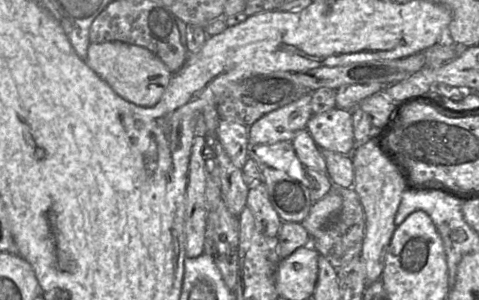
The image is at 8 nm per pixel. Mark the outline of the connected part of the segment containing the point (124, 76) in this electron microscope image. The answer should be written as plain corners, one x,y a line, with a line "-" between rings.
121,41
91,42
86,63
116,94
142,107
152,107
158,103
173,75
148,49

